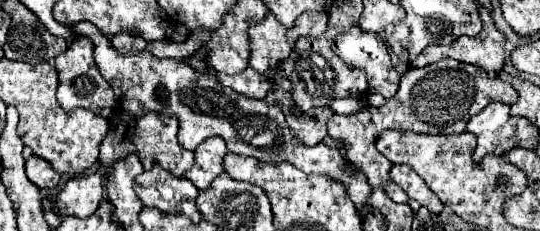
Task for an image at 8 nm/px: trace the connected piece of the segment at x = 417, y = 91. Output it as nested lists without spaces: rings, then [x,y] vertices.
[[[440,60],[436,64],[430,64],[426,68],[418,70],[406,70],[400,80],[400,90],[396,96],[386,100],[380,108],[368,106],[352,116],[338,116],[334,114],[328,120],[328,134],[336,140],[342,140],[348,148],[346,160],[352,166],[358,166],[362,174],[366,176],[370,188],[382,188],[388,198],[394,202],[408,202],[408,196],[400,186],[396,186],[388,174],[390,162],[376,150],[374,142],[378,134],[386,128],[394,130],[412,130],[412,132],[424,132],[424,134],[460,134],[464,132],[468,120],[482,112],[490,100],[492,102],[504,102],[514,104],[516,102],[516,90],[510,82],[496,78],[488,78],[488,74],[472,64],[456,62],[456,60]]]

